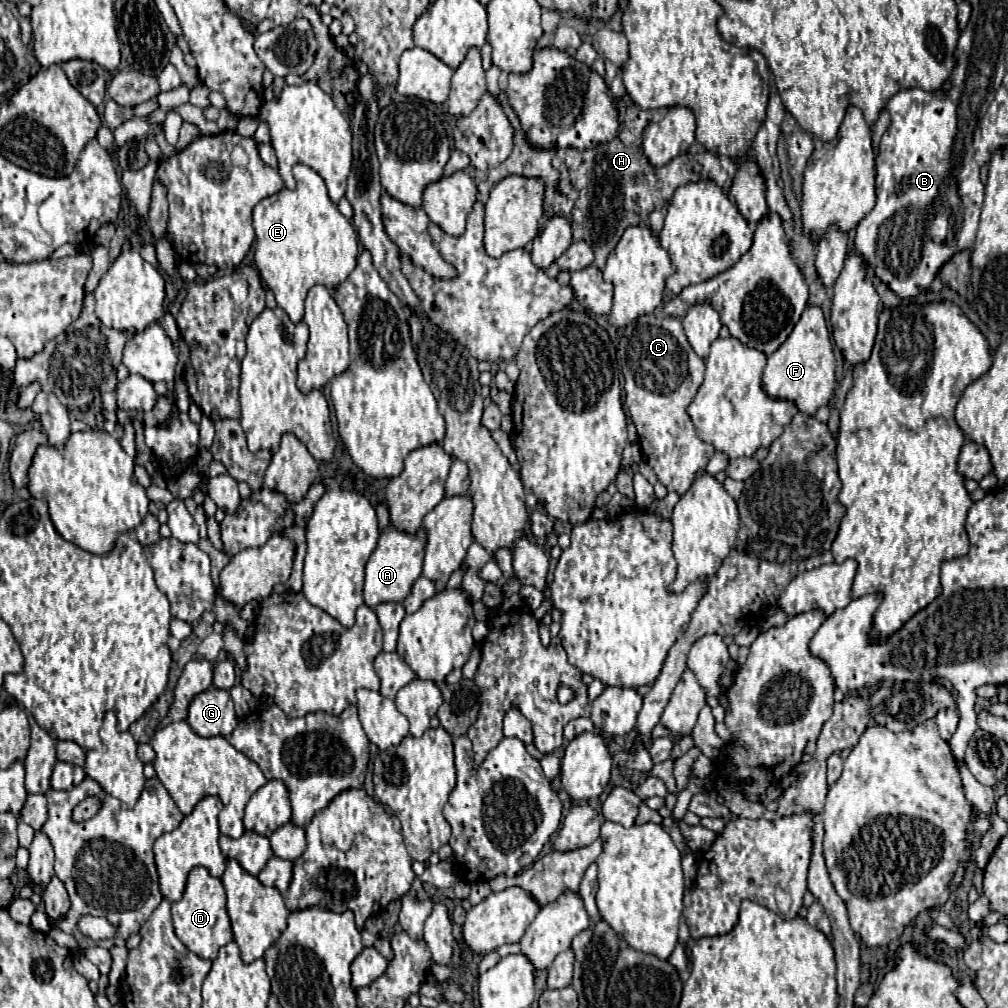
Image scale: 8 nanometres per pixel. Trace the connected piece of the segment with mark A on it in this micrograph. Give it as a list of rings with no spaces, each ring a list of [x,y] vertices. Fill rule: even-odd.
[[[388,524],[380,532],[378,546],[372,558],[366,564],[366,584],[364,584],[364,602],[374,608],[380,602],[402,602],[408,594],[412,584],[422,574],[422,560],[426,548],[426,530],[420,528],[416,534],[400,532],[392,524]]]

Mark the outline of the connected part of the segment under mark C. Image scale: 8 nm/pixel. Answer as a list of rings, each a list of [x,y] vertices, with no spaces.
[[[644,314],[626,326],[618,344],[618,364],[624,374],[624,406],[638,428],[642,454],[658,480],[682,496],[692,486],[696,470],[702,470],[716,452],[710,442],[700,440],[686,412],[702,386],[704,360],[692,350],[680,318]]]

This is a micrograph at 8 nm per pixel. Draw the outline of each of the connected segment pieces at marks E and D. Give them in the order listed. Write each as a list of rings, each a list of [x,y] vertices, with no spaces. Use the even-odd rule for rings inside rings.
[[[310,166],[292,168],[296,190],[282,188],[278,194],[264,198],[254,208],[254,260],[262,280],[274,292],[278,306],[292,322],[302,320],[304,298],[314,284],[336,288],[354,270],[358,256],[358,234],[348,218],[330,200],[326,184]]]
[[[204,866],[190,872],[184,896],[172,904],[172,920],[176,936],[200,958],[214,960],[218,950],[232,940],[232,926],[226,912],[226,894],[220,878],[214,878]]]

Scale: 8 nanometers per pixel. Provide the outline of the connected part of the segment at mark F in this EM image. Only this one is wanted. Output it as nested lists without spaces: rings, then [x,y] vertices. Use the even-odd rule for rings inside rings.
[[[808,306],[802,312],[802,318],[794,326],[792,334],[786,342],[768,356],[768,364],[764,370],[764,390],[772,398],[786,398],[796,402],[796,406],[806,412],[814,414],[820,406],[826,406],[836,388],[836,358],[832,350],[832,340],[826,328],[826,320],[820,306]]]

